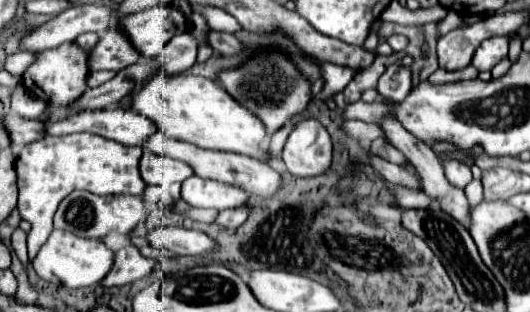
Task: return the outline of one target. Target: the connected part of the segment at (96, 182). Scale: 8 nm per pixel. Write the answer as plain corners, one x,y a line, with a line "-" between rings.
73,133
65,137
45,137
35,145
25,145
17,155
17,209
21,219
33,227
27,235
29,259
35,259
39,247
53,229
53,215
59,203
73,191
89,191
95,195
141,195
147,187
139,173
141,147
125,147
93,133

